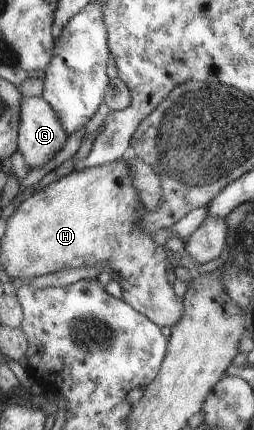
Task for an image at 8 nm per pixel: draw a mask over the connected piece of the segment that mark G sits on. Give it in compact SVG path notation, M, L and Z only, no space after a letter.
M24 96L23 110L21 110L20 152L26 159L26 164L31 168L43 168L51 162L67 144L69 134L65 123L61 122L60 114L56 107L44 96Z

